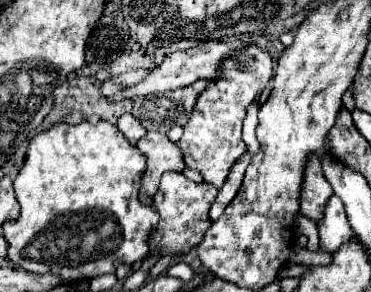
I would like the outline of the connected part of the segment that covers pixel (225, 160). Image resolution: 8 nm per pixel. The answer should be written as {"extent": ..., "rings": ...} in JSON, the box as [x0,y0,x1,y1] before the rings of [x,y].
{"extent":[177,45,271,189],"rings":[[[249,45],[247,49],[231,53],[231,57],[227,57],[219,67],[215,81],[211,79],[211,85],[207,85],[207,89],[197,97],[191,119],[183,127],[183,137],[177,141],[177,145],[183,151],[185,165],[197,169],[213,187],[221,189],[229,169],[243,153],[247,153],[247,145],[241,139],[245,111],[255,101],[255,97],[259,97],[271,77],[271,55],[257,45]]]}

